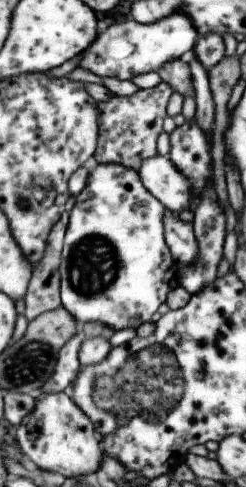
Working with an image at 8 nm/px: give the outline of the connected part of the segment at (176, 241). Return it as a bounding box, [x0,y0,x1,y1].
[162,209,197,266]

